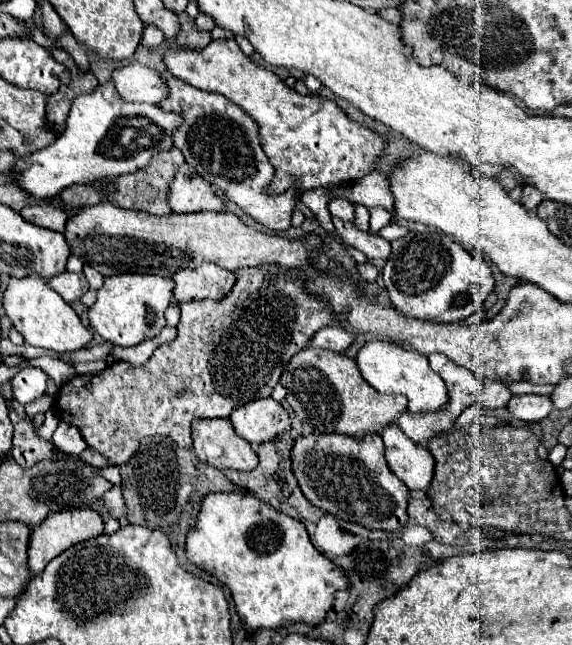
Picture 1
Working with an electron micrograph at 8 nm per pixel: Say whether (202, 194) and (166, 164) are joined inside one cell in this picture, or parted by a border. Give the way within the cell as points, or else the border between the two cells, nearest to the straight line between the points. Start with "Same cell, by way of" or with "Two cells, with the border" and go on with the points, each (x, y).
Two cells, with the border (173, 212), (170, 209), (167, 200), (169, 184), (170, 181), (172, 181), (172, 179), (174, 178), (174, 175), (176, 174), (178, 167), (185, 162)

